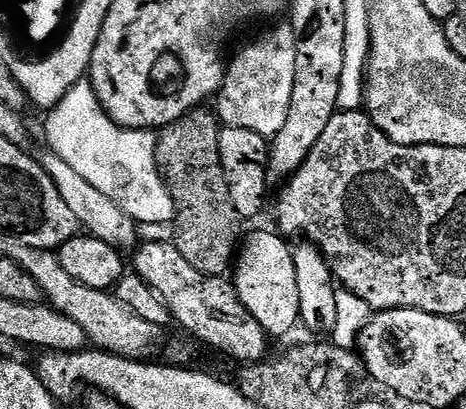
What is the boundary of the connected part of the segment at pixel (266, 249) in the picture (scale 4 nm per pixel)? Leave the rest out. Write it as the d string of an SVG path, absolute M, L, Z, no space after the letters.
M262 230L249 234L245 237L243 248L239 251L238 259L234 268L236 276L232 284L239 296L240 305L248 311L253 319L263 327L269 337L286 336L299 325L301 305L298 295L298 280L296 265L293 260L291 247L286 246L287 241L275 231L264 232Z

